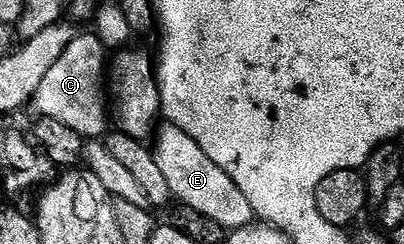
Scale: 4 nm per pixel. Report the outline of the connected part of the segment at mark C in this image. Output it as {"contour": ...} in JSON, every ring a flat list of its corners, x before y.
{"contour":[[80,33,69,44,65,53,58,58,41,86,35,91,33,108,44,119,59,121,76,130,77,133,89,140,97,140,106,135,107,128,107,92,105,75,107,72,107,50,97,34]]}

